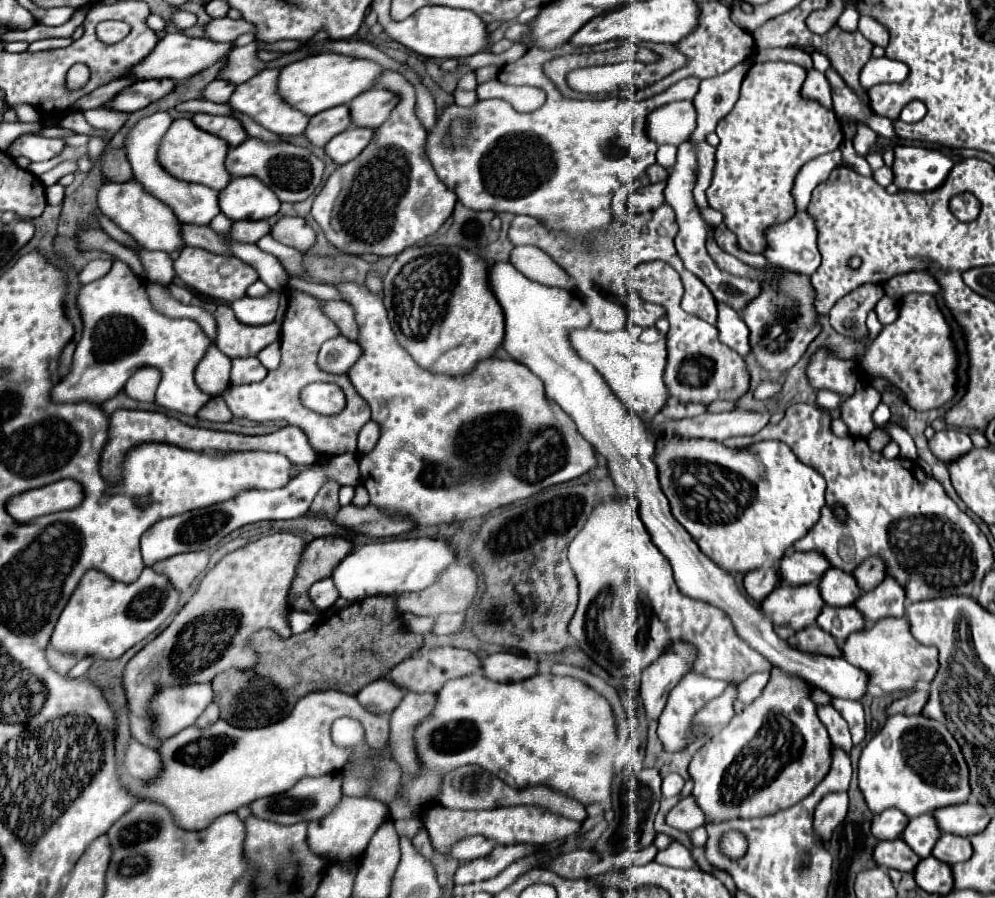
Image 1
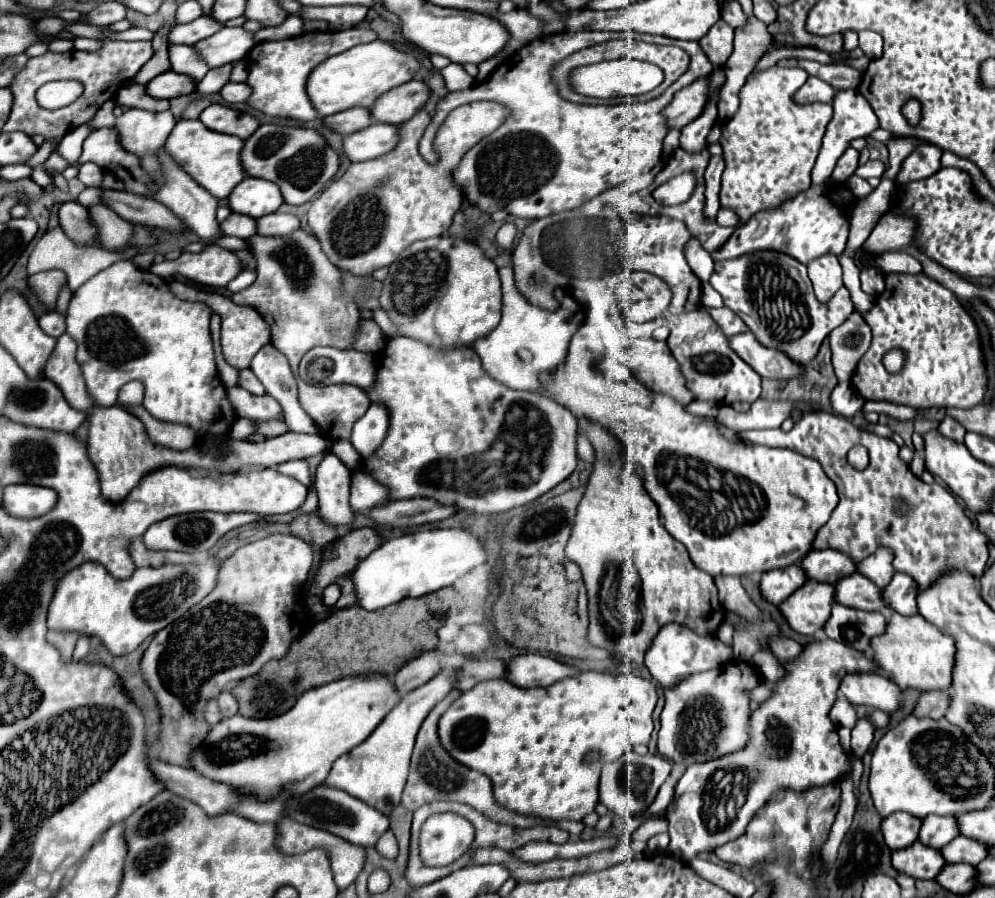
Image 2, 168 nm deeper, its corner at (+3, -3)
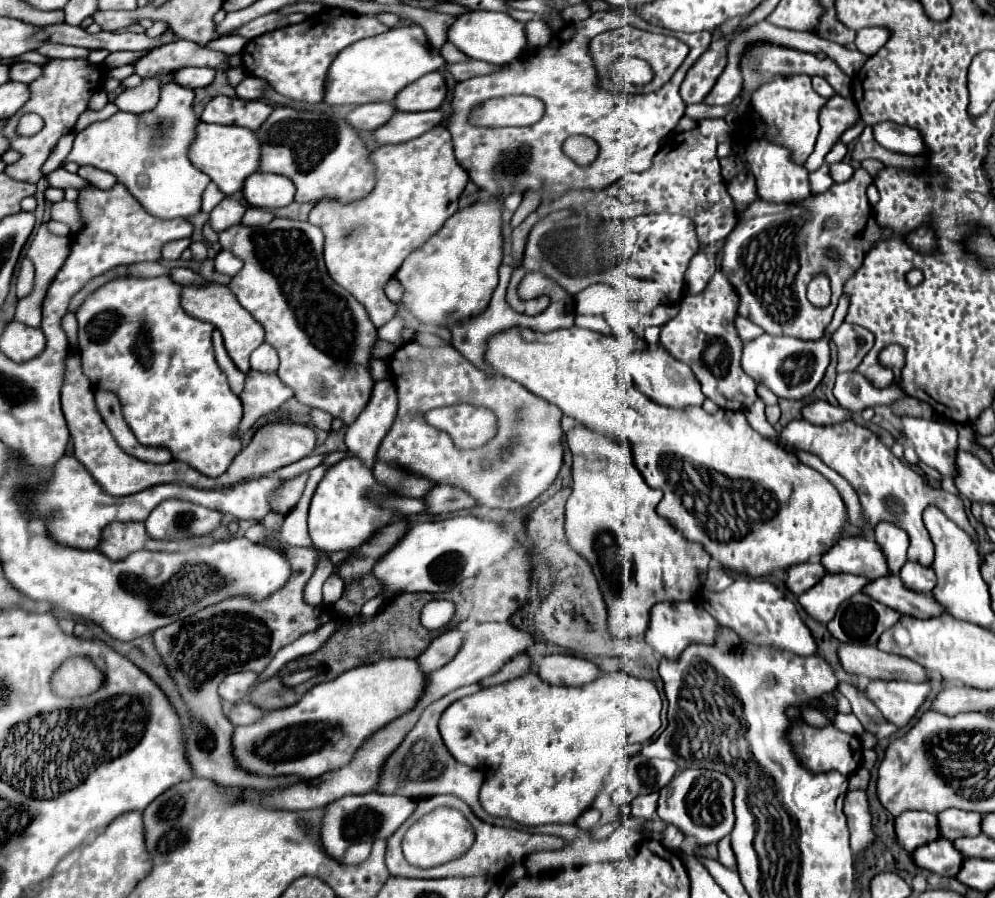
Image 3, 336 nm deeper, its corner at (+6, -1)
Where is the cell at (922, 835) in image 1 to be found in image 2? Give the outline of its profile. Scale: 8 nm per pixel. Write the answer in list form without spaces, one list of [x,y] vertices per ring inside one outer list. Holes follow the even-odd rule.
[[[930,815],[924,819],[920,829],[920,843],[930,845],[934,849],[942,849],[946,843],[950,843],[954,837],[960,835],[958,829],[958,817],[956,815]]]

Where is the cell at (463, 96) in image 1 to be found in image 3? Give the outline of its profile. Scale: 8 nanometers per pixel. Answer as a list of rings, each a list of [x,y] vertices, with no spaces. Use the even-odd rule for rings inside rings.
[[[421,25],[399,27],[385,31],[375,37],[367,37],[343,49],[331,63],[325,85],[325,103],[335,105],[359,105],[359,101],[391,101],[397,91],[405,85],[417,81],[421,75],[431,71],[449,71],[455,81],[463,81],[475,75],[487,75],[489,71],[501,69],[499,65],[489,65],[481,61],[469,61],[459,65],[447,65],[445,59],[427,45]]]

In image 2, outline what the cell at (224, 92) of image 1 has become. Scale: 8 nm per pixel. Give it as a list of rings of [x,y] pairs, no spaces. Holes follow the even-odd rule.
[[[232,81],[226,83],[226,85],[222,87],[222,91],[220,91],[220,95],[224,97],[224,101],[230,103],[230,105],[248,101],[250,93],[252,93],[252,89],[250,89],[248,83],[232,83]]]

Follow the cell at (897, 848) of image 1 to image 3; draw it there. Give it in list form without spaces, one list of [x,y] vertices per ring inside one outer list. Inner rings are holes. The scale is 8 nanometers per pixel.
[[[937,839],[917,847],[911,853],[911,857],[917,867],[943,875],[943,877],[955,877],[965,859],[947,839]]]

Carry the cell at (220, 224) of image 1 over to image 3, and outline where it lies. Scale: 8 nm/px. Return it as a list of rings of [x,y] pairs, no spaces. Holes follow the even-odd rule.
[[[209,183],[207,189],[205,189],[205,193],[203,193],[203,213],[211,213],[217,207],[217,203],[221,203],[223,197],[225,195],[219,193],[217,185],[215,183]]]

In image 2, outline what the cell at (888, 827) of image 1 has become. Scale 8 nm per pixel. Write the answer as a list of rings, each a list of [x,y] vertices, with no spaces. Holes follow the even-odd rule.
[[[892,813],[882,821],[882,835],[886,839],[886,845],[896,851],[912,845],[918,839],[920,827],[920,817],[912,817],[910,813]]]

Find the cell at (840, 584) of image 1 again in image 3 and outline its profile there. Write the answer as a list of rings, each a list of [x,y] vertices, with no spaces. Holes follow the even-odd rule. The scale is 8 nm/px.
[[[897,575],[875,579],[861,593],[871,595],[871,599],[899,611],[901,615],[911,615],[911,617],[943,615],[943,609],[935,603],[935,599],[929,593],[919,595],[915,591],[907,591]]]

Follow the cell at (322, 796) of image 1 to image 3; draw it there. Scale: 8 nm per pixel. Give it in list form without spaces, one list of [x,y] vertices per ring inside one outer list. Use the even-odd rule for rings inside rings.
[[[367,793],[367,795],[345,795],[335,799],[323,807],[323,821],[321,833],[325,837],[325,849],[331,857],[341,859],[345,849],[375,839],[391,837],[397,827],[415,811],[417,801],[401,797],[401,795],[381,795],[381,793]]]

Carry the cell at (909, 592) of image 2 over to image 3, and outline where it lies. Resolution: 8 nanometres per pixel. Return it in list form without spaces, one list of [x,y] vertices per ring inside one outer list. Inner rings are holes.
[[[905,563],[899,577],[901,577],[901,581],[907,589],[913,589],[913,591],[919,591],[919,593],[929,593],[935,585],[933,569],[921,567],[919,563]]]

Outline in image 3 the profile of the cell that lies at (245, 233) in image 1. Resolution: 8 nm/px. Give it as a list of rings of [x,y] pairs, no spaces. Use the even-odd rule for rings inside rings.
[[[223,199],[211,213],[211,227],[215,233],[219,231],[225,231],[227,227],[233,227],[233,225],[241,225],[241,219],[245,215],[245,205],[235,201],[235,199]]]

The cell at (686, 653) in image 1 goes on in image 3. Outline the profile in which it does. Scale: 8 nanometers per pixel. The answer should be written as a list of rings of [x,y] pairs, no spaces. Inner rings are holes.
[[[697,601],[687,603],[657,603],[651,609],[651,623],[645,633],[645,641],[653,647],[659,659],[679,659],[683,651],[691,643],[715,643],[715,635],[719,633],[719,623],[703,609]]]

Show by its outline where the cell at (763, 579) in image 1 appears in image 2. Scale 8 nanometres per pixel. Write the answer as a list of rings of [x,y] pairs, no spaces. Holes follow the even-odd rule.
[[[790,565],[786,569],[774,569],[762,575],[760,591],[766,601],[780,605],[786,601],[796,589],[800,589],[808,581],[808,575],[800,565]]]

